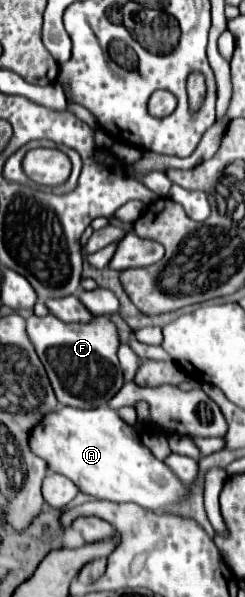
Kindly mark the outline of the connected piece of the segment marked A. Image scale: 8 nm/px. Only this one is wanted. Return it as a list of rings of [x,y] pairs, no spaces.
[[[62,406],[46,414],[28,436],[36,456],[46,460],[48,470],[70,478],[80,492],[110,502],[134,502],[152,512],[164,512],[186,496],[186,486],[176,474],[140,442],[138,432],[120,420],[108,406],[96,410],[72,410]]]

